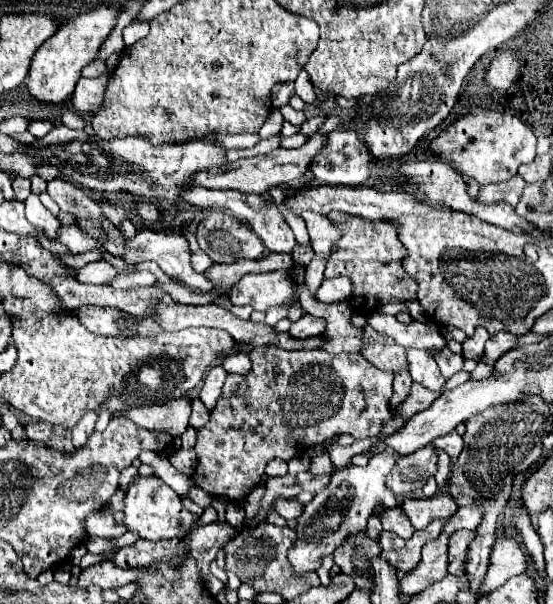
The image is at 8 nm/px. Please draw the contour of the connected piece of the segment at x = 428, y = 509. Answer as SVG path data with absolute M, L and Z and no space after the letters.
M443 490L433 496L433 498L411 498L411 500L403 500L399 506L405 516L411 520L415 530L425 528L431 518L449 518L455 514L457 504L453 502L453 498L449 498L449 494L445 494Z

